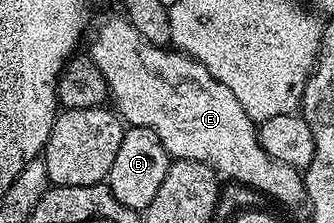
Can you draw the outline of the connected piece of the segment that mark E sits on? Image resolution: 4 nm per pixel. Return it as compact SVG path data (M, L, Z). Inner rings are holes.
M122 16L108 19L95 32L88 57L104 72L113 109L123 123L156 132L171 159L202 162L223 179L250 186L267 199L275 198L290 206L303 201L299 167L284 164L264 152L256 124L240 108L240 100L195 58L177 48L148 44Z

